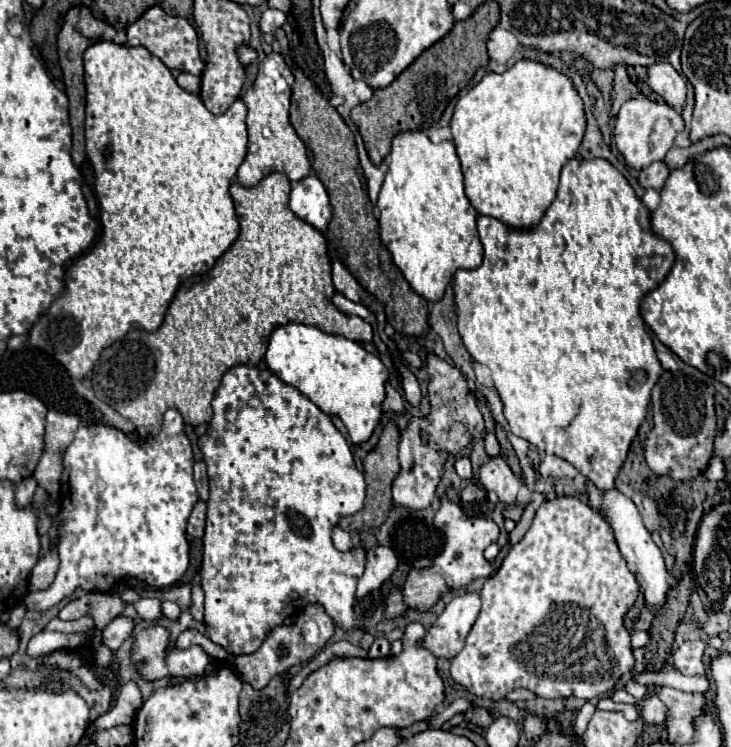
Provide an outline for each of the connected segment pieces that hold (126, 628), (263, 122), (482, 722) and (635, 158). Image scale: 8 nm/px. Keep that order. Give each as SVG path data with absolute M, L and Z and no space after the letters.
M119 616L109 626L105 626L105 630L103 630L103 644L109 650L117 650L123 644L123 640L127 636L131 636L131 632L133 632L133 620Z
M272 52L261 62L255 84L245 92L243 102L247 104L247 130L249 130L249 150L245 162L237 170L237 182L251 188L257 186L265 176L273 172L283 172L291 182L297 182L311 174L311 162L307 158L307 148L297 136L289 122L289 100L291 100L293 74L278 53Z
M469 708L467 712L463 712L463 716L465 716L467 722L471 722L471 724L483 728L483 730L489 728L491 722L493 722L493 716L491 716L489 710L485 710L485 708Z
M637 98L637 100L627 100L615 120L615 144L617 150L623 154L625 162L631 168L643 170L647 168L651 162L663 160L665 154L669 152L669 148L673 146L675 136L685 128L685 122L681 118L679 112L675 112L669 104L665 102L653 102L649 98Z

